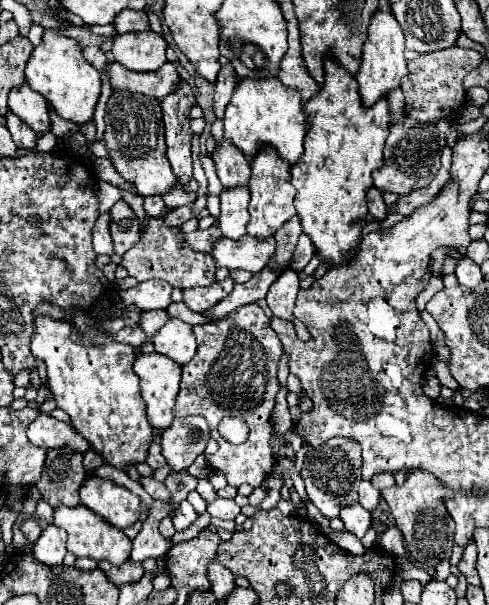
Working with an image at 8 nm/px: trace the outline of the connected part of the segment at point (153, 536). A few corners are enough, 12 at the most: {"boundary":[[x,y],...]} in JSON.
{"boundary":[[154,501],[132,541],[132,563],[164,557],[170,541],[158,523],[174,505]]}

